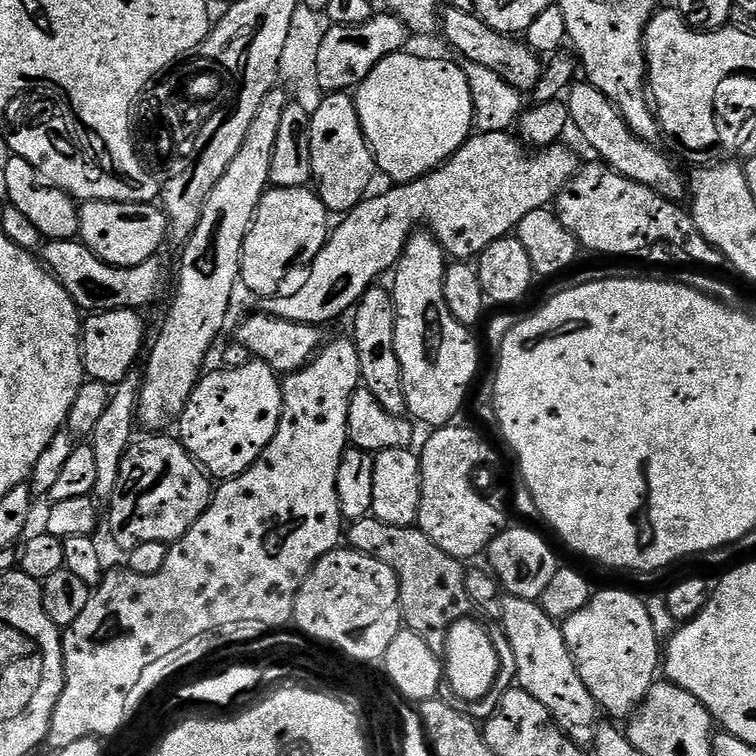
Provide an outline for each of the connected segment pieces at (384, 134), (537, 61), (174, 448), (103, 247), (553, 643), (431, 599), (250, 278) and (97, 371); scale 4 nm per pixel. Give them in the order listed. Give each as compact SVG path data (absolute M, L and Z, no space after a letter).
M405 50L382 58L354 92L360 125L376 158L376 167L392 179L389 181L393 185L420 180L427 172L440 167L473 135L476 122L474 98L463 67L456 65L455 59L427 60L424 56L411 56L410 52Z
M451 6L445 7L442 12L442 33L448 39L448 44L457 52L457 57L465 56L463 59L469 64L486 66L486 70L494 70L510 86L521 90L531 90L536 87L542 75L542 60L537 53L528 47L523 39L513 38L511 35L494 30L486 21L481 20L475 12L466 13Z
M148 434L145 440L137 439L126 450L118 474L116 489L106 508L106 528L112 531L116 544L123 550L142 546L142 542L162 542L171 545L181 540L198 522L198 518L208 509L214 491L213 481L207 472L196 463L196 459L186 451L179 439L168 437L168 434Z
M89 200L79 205L80 210L80 235L79 239L98 258L107 264L119 268L138 266L142 262L153 259L160 248L160 243L169 235L168 217L163 207L151 204L115 204L112 200Z
M505 595L499 601L499 608L498 622L506 630L506 638L510 638L510 647L514 650L516 684L522 690L526 690L526 694L530 694L530 698L538 698L538 702L542 702L542 706L546 706L546 710L552 715L554 722L574 743L581 746L591 745L596 738L598 723L596 700L590 694L590 690L586 690L586 682L582 682L582 678L578 674L574 658L566 646L563 627L557 621L552 620L550 614L546 614L546 610L542 610L542 606L534 600Z
M369 514L363 520L354 520L347 525L346 540L356 551L378 558L378 562L386 562L386 566L396 571L403 623L407 631L421 636L430 650L439 653L446 630L460 619L473 615L474 605L470 594L466 594L465 565L450 558L446 550L438 550L419 527L390 526L390 522L382 522Z
M269 187L256 208L252 217L252 228L244 240L244 253L240 259L240 280L252 292L257 292L260 298L271 298L281 291L280 283L288 276L291 268L311 265L312 259L324 249L330 235L330 213L322 203L319 195L311 187L274 188Z
M123 308L122 310L110 310L109 312L93 312L83 321L82 324L82 335L80 337L80 353L82 354L82 362L84 363L84 375L89 381L96 381L107 386L115 386L122 382L122 378L126 378L134 369L137 367L136 359L140 356L140 351L145 351L146 342L144 346L144 320L139 311L135 308Z

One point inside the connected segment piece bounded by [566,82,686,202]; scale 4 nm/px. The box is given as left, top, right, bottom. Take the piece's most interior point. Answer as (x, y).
(601, 125)

